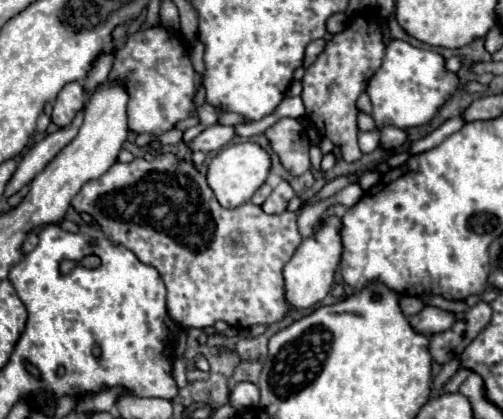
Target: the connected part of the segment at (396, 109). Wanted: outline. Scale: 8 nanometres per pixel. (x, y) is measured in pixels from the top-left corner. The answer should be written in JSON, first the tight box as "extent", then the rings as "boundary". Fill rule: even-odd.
{"extent":[358,40,460,154],"boundary":[[[392,40],[386,46],[384,62],[374,72],[368,84],[368,96],[372,102],[372,120],[378,124],[370,132],[358,132],[358,144],[362,154],[374,152],[380,146],[380,130],[384,126],[422,126],[426,124],[460,88],[460,80],[454,72],[446,70],[446,58],[432,50],[416,48],[404,40]]]}

